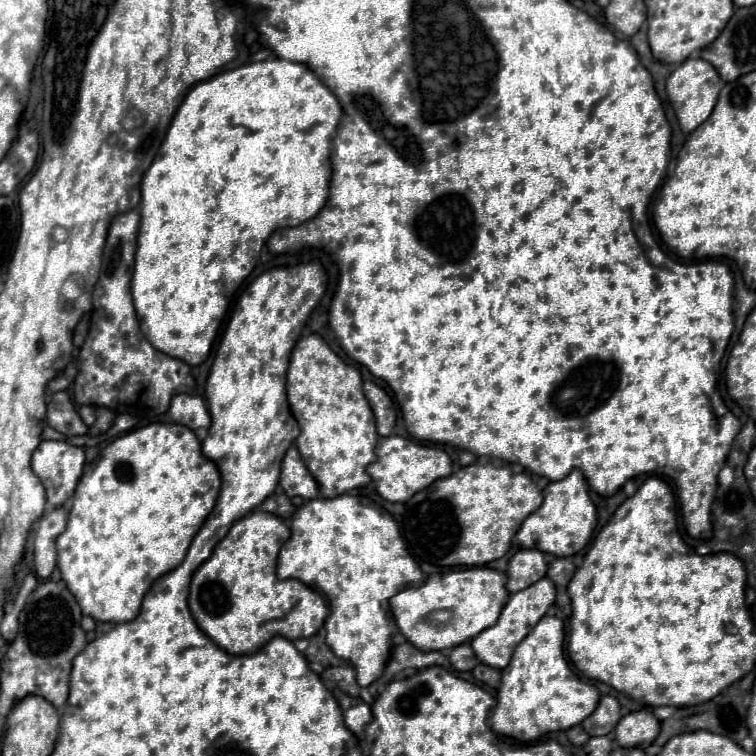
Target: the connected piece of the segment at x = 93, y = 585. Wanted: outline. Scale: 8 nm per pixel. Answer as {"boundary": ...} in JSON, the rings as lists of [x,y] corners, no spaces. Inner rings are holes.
{"boundary":[[[155,421],[155,423],[149,423],[149,425],[139,427],[139,429],[133,429],[127,435],[121,435],[115,441],[111,441],[103,449],[103,453],[97,459],[97,463],[91,469],[91,473],[85,473],[79,479],[75,495],[73,495],[73,507],[71,507],[71,513],[69,513],[67,529],[63,531],[63,535],[57,537],[57,567],[59,567],[61,577],[67,583],[67,587],[71,587],[71,593],[75,595],[75,599],[79,599],[79,607],[83,607],[83,613],[93,617],[95,621],[111,621],[111,623],[125,623],[125,621],[135,619],[139,615],[139,607],[141,607],[143,595],[151,587],[151,583],[159,575],[175,569],[183,561],[183,557],[185,557],[185,553],[187,553],[187,549],[191,545],[191,539],[195,537],[195,533],[205,523],[205,519],[211,513],[211,509],[215,507],[215,501],[217,501],[217,495],[219,495],[219,487],[221,487],[219,469],[217,469],[217,465],[211,459],[207,459],[201,453],[201,441],[197,439],[197,435],[189,427],[183,427],[179,423],[159,423],[159,421]]]}

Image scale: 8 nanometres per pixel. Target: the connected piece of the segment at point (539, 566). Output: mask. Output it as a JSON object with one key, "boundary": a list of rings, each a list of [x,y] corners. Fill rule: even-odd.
{"boundary":[[[521,549],[509,561],[507,589],[509,593],[527,589],[531,583],[543,579],[545,573],[547,573],[545,553],[539,549]]]}

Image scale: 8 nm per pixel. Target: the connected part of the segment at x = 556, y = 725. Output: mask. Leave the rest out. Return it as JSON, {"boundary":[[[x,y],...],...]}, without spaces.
{"boundary":[[[545,615],[531,633],[513,651],[511,663],[503,669],[503,679],[497,695],[497,709],[491,719],[491,729],[519,741],[535,741],[553,731],[565,731],[579,725],[591,715],[599,703],[599,691],[581,683],[569,669],[563,657],[565,631],[559,617]]]}

